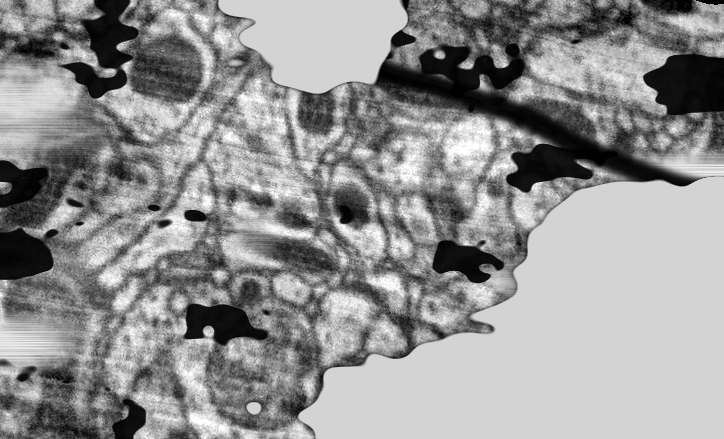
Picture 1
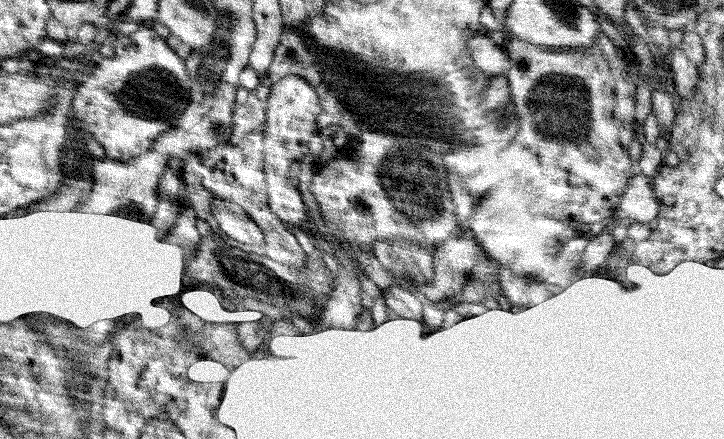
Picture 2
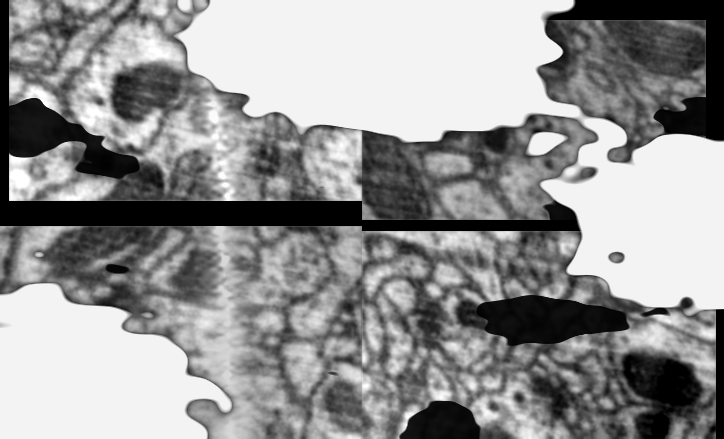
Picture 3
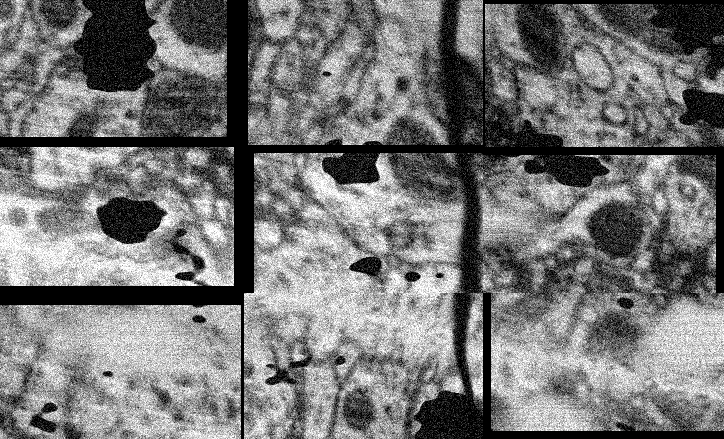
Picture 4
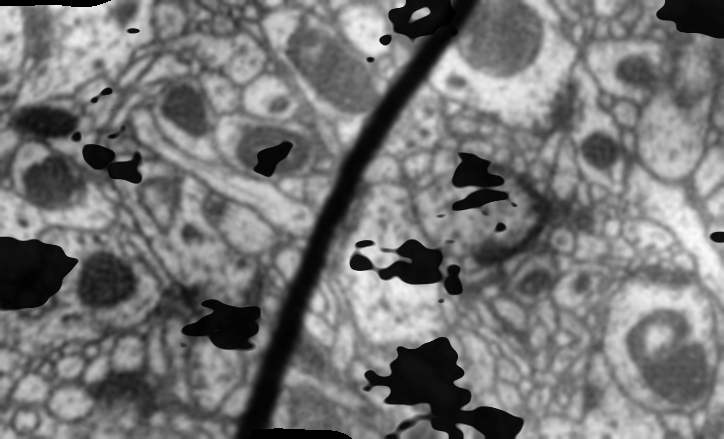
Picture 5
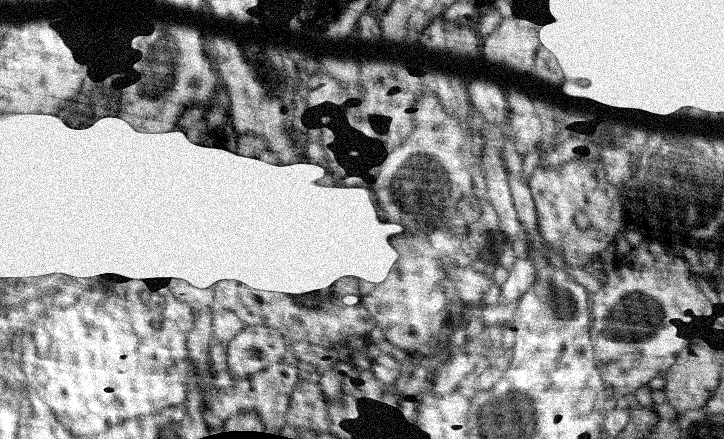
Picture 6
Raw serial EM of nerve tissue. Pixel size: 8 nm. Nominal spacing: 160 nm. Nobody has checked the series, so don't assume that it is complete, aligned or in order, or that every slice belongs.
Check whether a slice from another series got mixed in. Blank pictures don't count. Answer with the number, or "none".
5

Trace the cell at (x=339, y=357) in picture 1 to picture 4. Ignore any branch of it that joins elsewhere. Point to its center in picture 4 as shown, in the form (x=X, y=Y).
(x=320, y=386)

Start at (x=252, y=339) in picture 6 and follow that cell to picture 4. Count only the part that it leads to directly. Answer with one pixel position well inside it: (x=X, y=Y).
(x=325, y=335)

